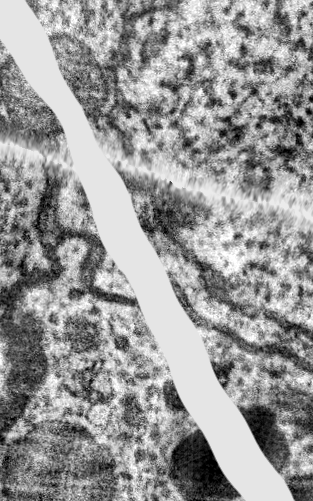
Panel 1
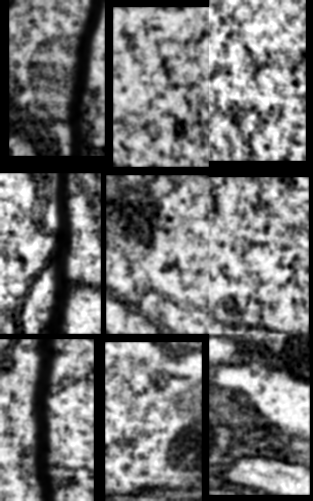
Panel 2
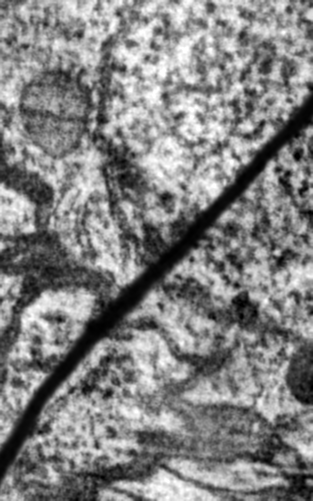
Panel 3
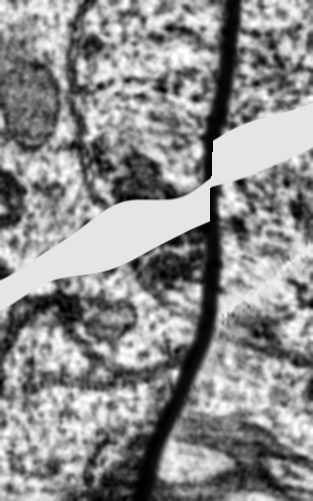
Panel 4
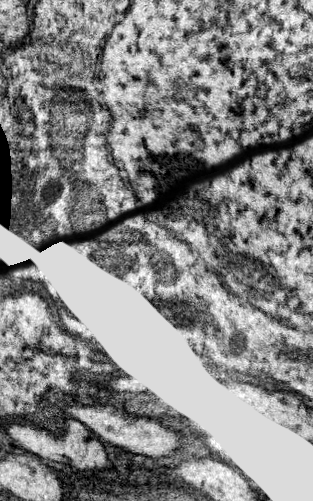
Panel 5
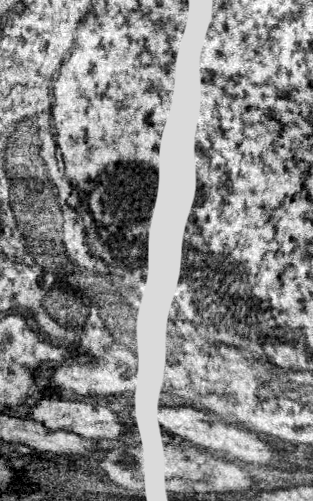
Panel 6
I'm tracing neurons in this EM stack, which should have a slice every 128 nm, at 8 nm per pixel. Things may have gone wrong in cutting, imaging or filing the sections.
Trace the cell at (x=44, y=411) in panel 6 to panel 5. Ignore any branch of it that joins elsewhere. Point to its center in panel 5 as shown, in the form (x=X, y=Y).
(x=137, y=435)

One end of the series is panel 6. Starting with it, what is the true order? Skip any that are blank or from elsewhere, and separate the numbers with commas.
6, 5, 4, 3, 2, 1

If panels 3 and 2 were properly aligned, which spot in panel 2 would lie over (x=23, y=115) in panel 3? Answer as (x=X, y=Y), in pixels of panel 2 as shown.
(x=24, y=91)

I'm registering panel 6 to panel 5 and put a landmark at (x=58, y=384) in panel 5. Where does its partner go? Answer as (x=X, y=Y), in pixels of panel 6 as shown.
(x=53, y=392)

